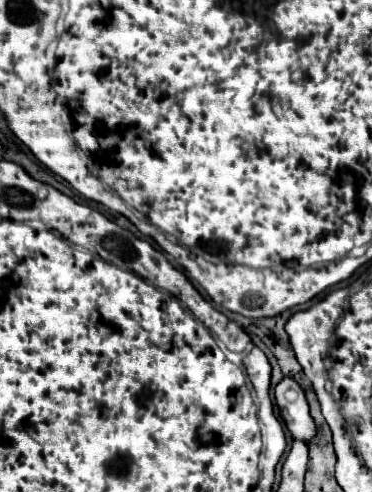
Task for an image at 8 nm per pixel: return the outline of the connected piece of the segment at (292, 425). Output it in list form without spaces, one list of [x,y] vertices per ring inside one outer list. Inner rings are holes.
[[[285,377],[275,387],[275,399],[281,411],[281,419],[285,421],[293,439],[301,439],[303,443],[311,443],[315,437],[315,421],[309,415],[309,405],[303,389],[289,377]]]

